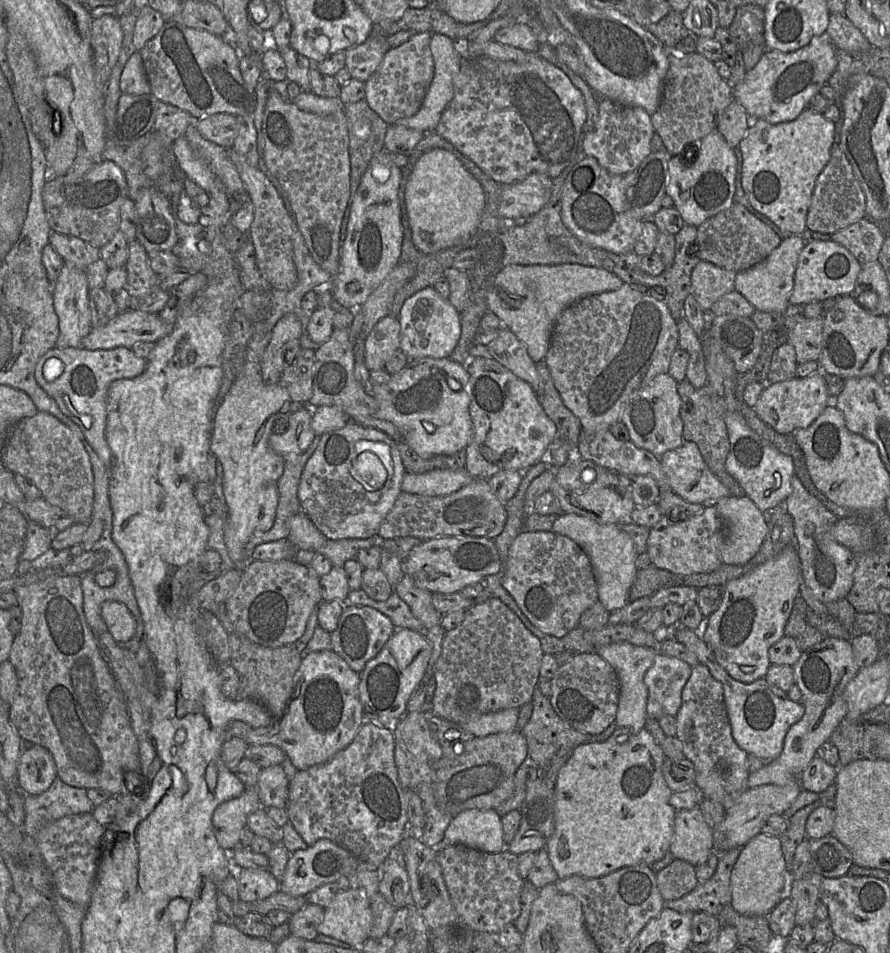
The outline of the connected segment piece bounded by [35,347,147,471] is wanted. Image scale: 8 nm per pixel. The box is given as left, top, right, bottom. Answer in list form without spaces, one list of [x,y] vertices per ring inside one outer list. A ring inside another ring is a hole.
[[[54,347],[37,362],[35,378],[40,387],[56,400],[63,413],[80,427],[109,471],[112,454],[106,440],[108,388],[114,381],[139,376],[146,367],[147,359],[136,356],[130,348],[88,350],[82,347]]]

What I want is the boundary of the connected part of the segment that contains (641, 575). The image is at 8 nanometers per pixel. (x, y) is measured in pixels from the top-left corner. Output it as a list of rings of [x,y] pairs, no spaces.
[[[651,563],[647,568],[637,570],[629,592],[629,602],[640,597],[651,596],[659,589],[677,586],[675,582],[674,574],[659,569]]]

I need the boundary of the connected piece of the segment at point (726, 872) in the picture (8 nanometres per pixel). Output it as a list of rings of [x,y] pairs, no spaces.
[[[742,848],[720,853],[716,870],[709,880],[697,884],[680,899],[664,901],[663,909],[672,909],[679,913],[705,912],[718,918],[721,910],[731,904],[730,877]]]

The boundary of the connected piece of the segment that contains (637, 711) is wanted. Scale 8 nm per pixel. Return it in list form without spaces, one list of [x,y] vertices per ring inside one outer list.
[[[617,642],[600,647],[596,653],[605,659],[616,671],[619,679],[619,695],[614,723],[617,728],[642,729],[648,720],[646,703],[648,689],[644,684],[644,675],[653,664],[658,649],[633,645],[629,642]]]

